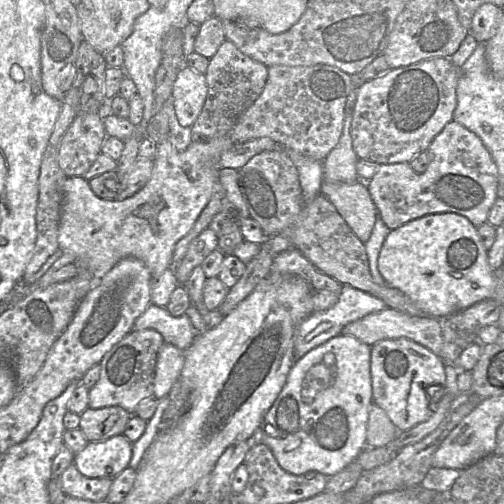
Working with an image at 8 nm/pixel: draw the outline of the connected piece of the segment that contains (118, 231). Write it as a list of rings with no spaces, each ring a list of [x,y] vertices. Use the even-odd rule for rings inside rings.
[[[231,133],[201,141],[192,141],[185,151],[178,151],[167,139],[158,144],[150,180],[136,194],[123,200],[102,199],[94,194],[83,176],[67,177],[64,184],[60,221],[58,226],[59,251],[75,256],[80,272],[71,279],[79,303],[86,294],[121,259],[135,257],[142,261],[152,276],[172,268],[175,245],[194,227],[217,188],[220,158],[232,149],[235,142]]]

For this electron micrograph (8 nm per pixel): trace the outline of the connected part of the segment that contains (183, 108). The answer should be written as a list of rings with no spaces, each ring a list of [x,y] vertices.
[[[184,64],[176,76],[171,98],[181,126],[192,127],[202,111],[207,93],[205,74]]]

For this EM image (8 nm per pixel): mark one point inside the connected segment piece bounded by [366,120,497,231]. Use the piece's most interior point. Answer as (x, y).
(461, 177)

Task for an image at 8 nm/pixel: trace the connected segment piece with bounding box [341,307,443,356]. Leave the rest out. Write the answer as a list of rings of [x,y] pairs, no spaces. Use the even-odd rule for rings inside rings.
[[[388,307],[349,323],[343,328],[341,335],[353,336],[369,346],[382,340],[407,338],[423,345],[438,356],[443,346],[442,320],[428,315],[411,316]]]

